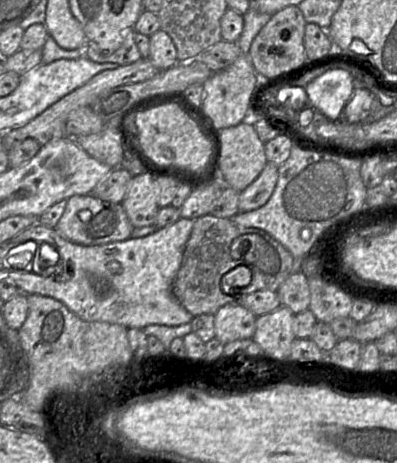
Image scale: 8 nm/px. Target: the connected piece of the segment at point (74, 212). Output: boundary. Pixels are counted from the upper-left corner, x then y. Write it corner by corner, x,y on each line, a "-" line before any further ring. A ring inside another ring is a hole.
91,194
75,195
66,200
63,215
56,230
67,240
83,246
103,245
124,241
131,237
134,229
122,204
103,201

